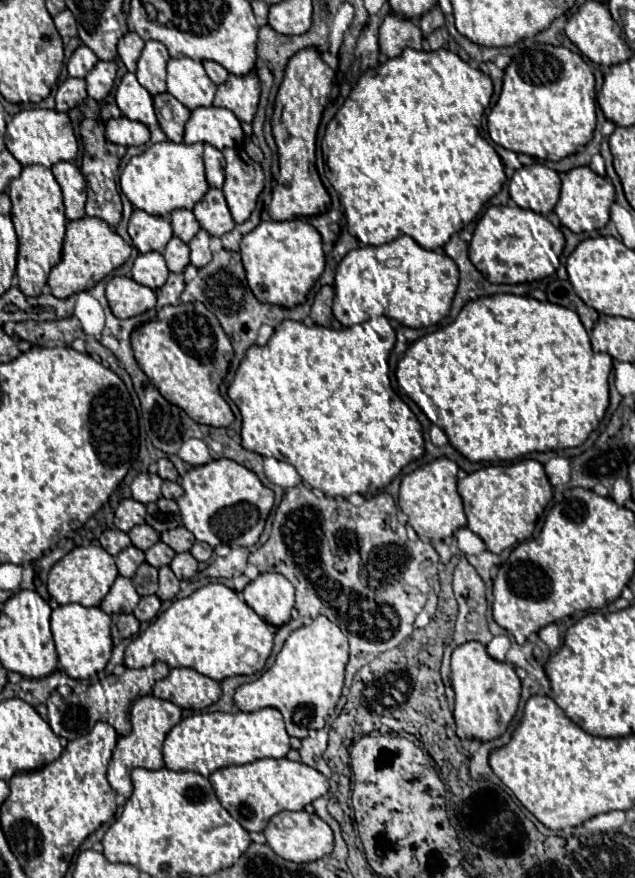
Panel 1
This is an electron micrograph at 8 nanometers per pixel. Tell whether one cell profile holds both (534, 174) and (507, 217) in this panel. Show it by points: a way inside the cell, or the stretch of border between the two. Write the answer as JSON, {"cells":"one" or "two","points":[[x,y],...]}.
{"cells":"two","points":[[514,205],[518,205],[520,208],[526,210],[533,210],[534,212],[537,212],[538,214],[543,214],[546,217]]}

